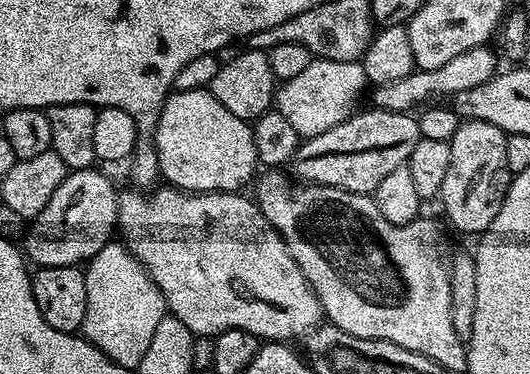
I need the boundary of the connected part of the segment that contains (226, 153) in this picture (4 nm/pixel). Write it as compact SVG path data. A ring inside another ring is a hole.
M203 87L174 90L170 94L161 110L153 143L157 147L155 162L160 178L179 191L237 193L249 178L254 178L253 170L259 167L252 126L235 117L235 113L230 113L221 102L215 101L212 93Z

